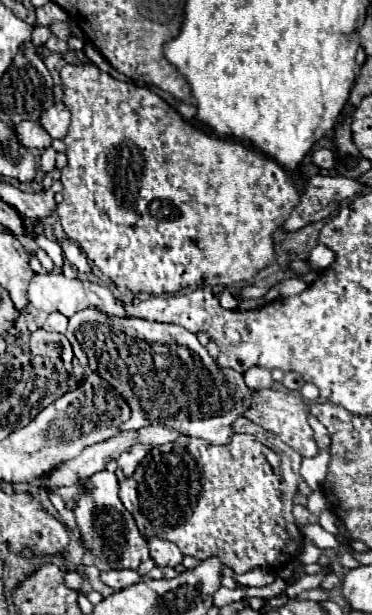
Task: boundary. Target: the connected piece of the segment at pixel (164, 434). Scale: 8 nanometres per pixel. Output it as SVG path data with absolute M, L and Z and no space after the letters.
M156 424L156 426L146 426L138 430L138 442L148 444L148 446L160 446L166 442L174 442L180 434L176 432L176 428L168 428L166 424Z

